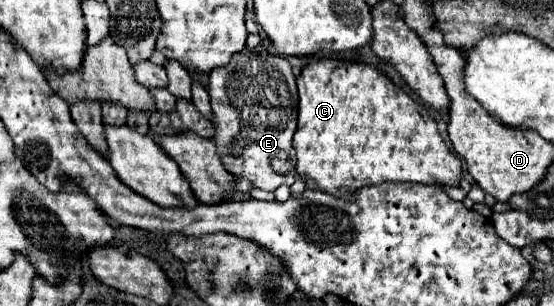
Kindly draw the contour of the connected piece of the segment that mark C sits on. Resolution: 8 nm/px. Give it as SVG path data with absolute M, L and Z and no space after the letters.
M316 57L302 69L296 81L300 95L298 131L294 133L294 149L298 159L296 171L306 181L306 189L316 189L348 199L348 195L354 191L380 183L408 181L426 185L458 185L462 161L458 155L448 151L428 107L418 105L416 99L400 89L378 67L356 61Z

